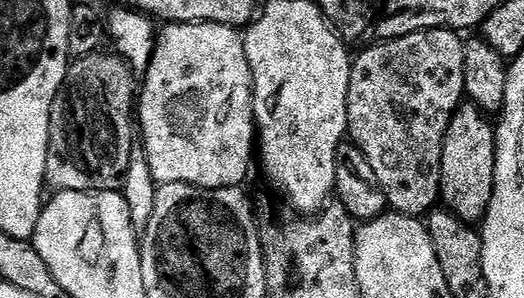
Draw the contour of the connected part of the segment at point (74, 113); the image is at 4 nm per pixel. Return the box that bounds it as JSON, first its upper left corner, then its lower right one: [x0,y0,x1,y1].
[44,53,134,192]

